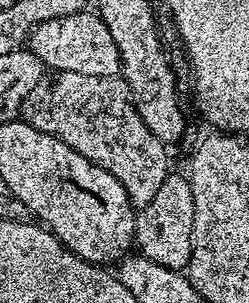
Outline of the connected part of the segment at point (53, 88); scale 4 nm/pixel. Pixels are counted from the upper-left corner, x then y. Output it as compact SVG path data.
M55 71L46 74L44 79L31 89L23 108L24 118L35 129L61 139L71 149L75 149L87 161L107 169L129 193L134 208L146 207L155 201L155 193L163 186L163 181L171 174L167 145L139 117L137 106L133 104L133 97L129 87L121 77L91 77L87 73L71 73L70 71Z

